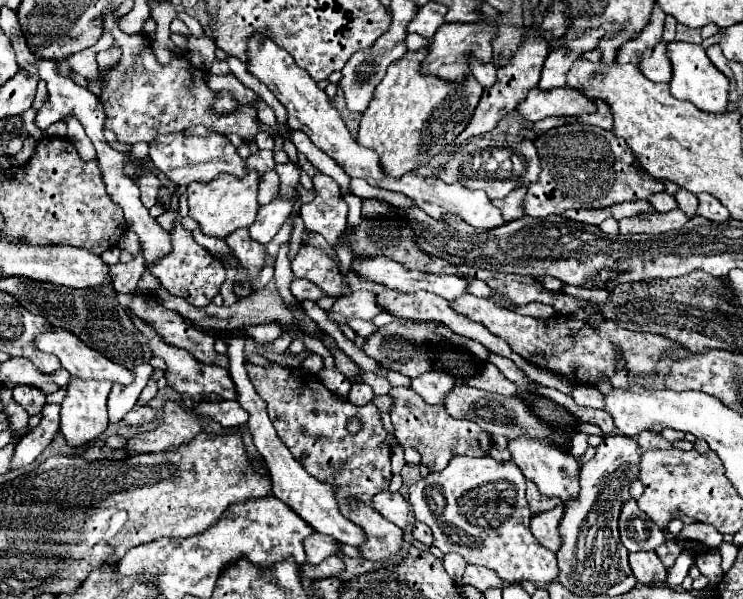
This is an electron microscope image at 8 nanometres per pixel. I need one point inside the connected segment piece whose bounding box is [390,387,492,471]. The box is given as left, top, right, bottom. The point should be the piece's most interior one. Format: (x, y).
(435, 435)

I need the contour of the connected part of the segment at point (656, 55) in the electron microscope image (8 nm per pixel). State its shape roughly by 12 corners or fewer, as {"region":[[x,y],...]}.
{"region":[[666,43],[640,55],[640,71],[650,81],[670,81]]}

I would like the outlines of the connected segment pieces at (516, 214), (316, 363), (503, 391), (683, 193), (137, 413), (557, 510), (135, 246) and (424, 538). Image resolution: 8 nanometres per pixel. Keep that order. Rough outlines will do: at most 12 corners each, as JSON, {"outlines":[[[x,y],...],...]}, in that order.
{"outlines":[[[526,187],[512,189],[504,199],[492,203],[506,221],[520,219]],[[312,353],[304,359],[302,367],[318,373],[324,367],[322,355]],[[486,363],[478,379],[466,379],[468,387],[490,393],[514,395],[510,383],[498,367]],[[680,187],[674,193],[678,207],[688,217],[696,215],[696,195]],[[135,405],[124,420],[142,426],[157,420],[149,406]],[[564,507],[532,517],[530,529],[540,545],[556,553]],[[126,231],[117,246],[136,257],[140,251],[138,236]],[[416,521],[412,535],[424,545],[432,545],[432,531]]]}

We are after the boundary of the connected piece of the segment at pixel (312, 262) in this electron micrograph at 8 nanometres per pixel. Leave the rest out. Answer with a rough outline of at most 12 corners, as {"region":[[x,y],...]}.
{"region":[[300,247],[292,261],[298,279],[328,297],[346,291],[338,263],[320,247]]}

